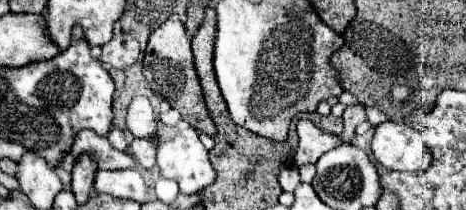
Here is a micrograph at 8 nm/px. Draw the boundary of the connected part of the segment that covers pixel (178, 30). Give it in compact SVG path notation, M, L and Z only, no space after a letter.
M171 16L165 24L161 24L149 38L147 50L145 50L145 60L143 60L143 76L149 84L149 88L165 98L175 110L179 110L181 118L189 122L195 130L215 136L217 128L205 108L201 84L195 72L193 64L193 54L191 54L191 40L185 32L185 26L179 22L179 16Z

